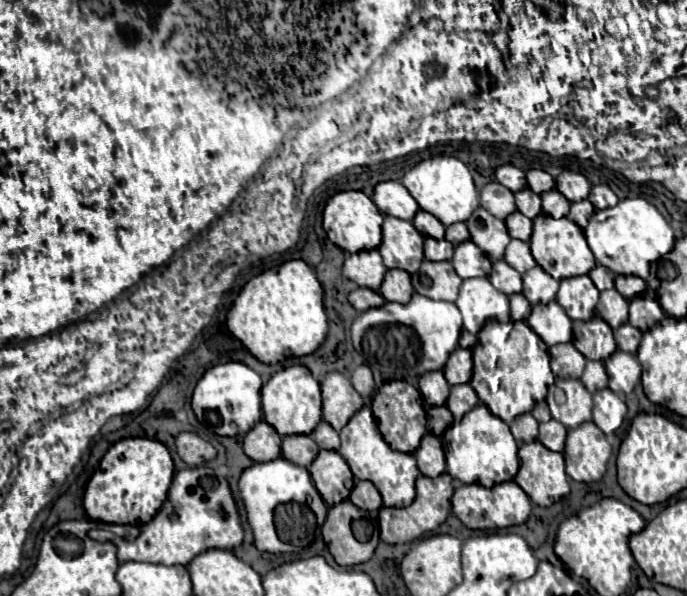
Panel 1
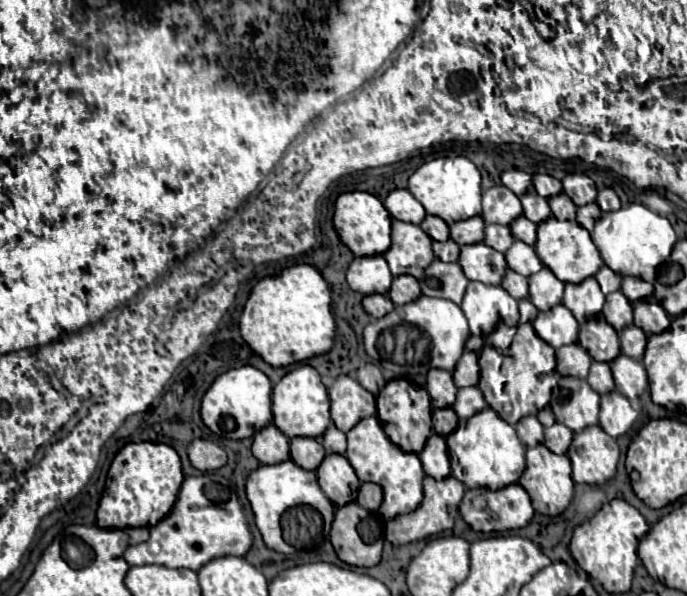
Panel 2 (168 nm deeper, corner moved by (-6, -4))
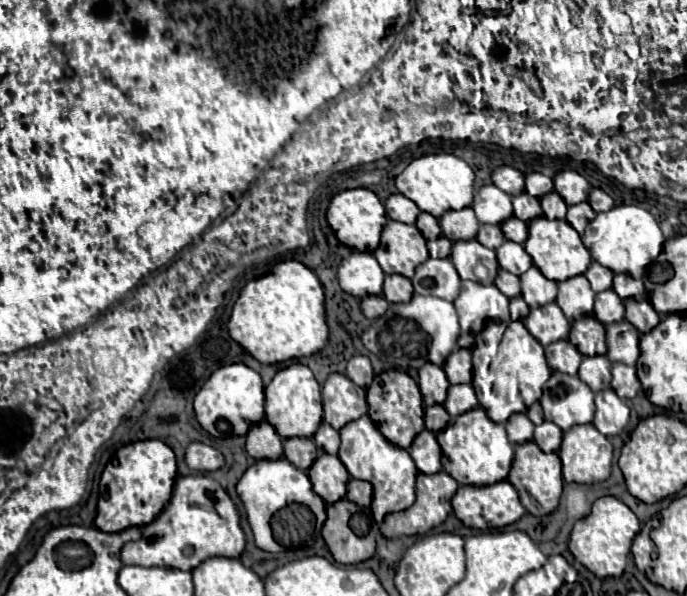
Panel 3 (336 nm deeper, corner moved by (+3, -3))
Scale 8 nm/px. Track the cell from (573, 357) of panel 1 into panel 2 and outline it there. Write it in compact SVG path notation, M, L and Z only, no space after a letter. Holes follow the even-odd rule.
M578 343L564 345L556 351L556 365L558 365L560 375L572 375L578 379L586 379L590 363L592 363L592 357Z

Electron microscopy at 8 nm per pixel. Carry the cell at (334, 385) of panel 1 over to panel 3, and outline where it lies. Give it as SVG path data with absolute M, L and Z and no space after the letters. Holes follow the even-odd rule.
M329 374L323 384L323 420L335 430L341 430L347 422L353 422L367 414L365 388L355 386L345 374Z

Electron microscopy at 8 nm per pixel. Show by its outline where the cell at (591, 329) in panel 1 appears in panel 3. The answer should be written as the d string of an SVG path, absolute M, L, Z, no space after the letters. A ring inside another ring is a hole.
M583 316L573 322L569 342L577 346L583 356L599 356L607 352L605 328L595 316Z

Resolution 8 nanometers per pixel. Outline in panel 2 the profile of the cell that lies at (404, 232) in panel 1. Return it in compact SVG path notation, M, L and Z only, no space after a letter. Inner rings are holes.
M396 219L392 220L392 235L390 249L384 253L392 275L412 275L416 279L422 277L422 273L426 271L426 267L432 263L434 253L432 253L432 239L420 229L420 225L414 223L404 223Z

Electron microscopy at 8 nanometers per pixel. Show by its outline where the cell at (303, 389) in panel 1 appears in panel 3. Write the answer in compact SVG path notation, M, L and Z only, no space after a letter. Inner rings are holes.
M291 364L275 374L275 378L265 386L265 420L273 424L281 438L303 436L311 438L323 420L321 408L321 388L313 372L303 364Z

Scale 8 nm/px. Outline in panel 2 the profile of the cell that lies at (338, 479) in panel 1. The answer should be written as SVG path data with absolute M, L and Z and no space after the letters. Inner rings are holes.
M326 455L318 467L318 485L336 507L356 501L358 477L352 465L342 455Z

